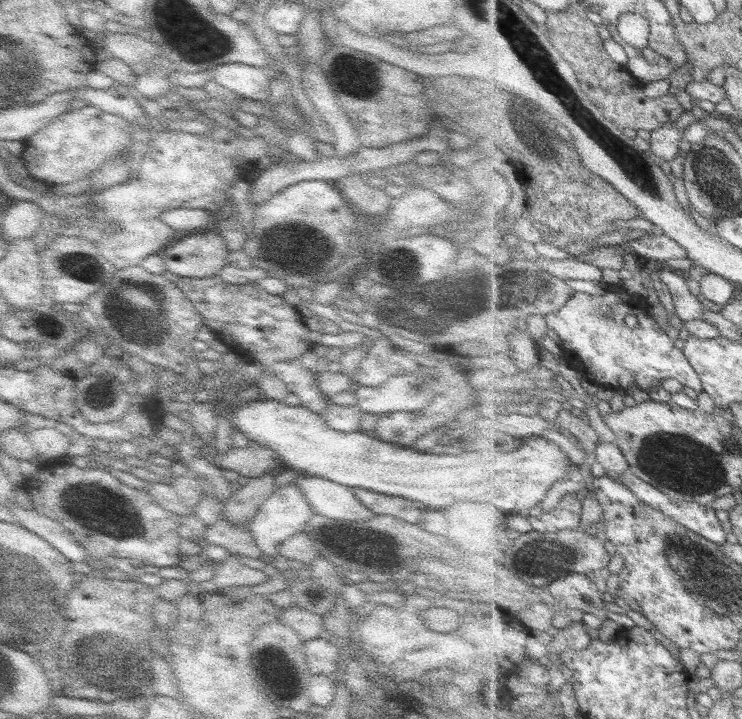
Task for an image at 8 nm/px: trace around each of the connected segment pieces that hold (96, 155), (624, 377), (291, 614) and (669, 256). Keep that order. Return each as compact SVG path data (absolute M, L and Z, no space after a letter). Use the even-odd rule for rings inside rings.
M87 105L82 110L58 116L49 126L32 135L24 142L20 158L38 182L44 182L49 187L70 184L90 176L108 158L122 152L122 148L130 148L130 130L130 124L120 116L112 116L100 108Z
M608 290L608 294L592 295L576 291L562 310L546 316L546 320L561 338L568 364L601 386L619 390L636 386L648 393L662 386L666 378L676 378L698 393L704 391L702 377L685 351L676 346L674 338L654 320L648 308L648 299L636 298L636 294L614 294L614 290ZM638 312L646 312L646 322L630 328L626 316Z
M291 604L280 616L281 622L298 632L302 642L308 642L324 635L324 619L316 613L300 609Z
M659 233L648 234L630 242L634 253L651 260L652 262L674 260L675 258L689 258L688 251L674 238Z

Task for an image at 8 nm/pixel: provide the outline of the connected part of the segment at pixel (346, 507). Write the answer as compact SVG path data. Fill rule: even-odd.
M299 472L299 478L294 484L310 501L315 513L321 516L347 522L362 522L376 516L370 507L362 504L351 487L302 472Z

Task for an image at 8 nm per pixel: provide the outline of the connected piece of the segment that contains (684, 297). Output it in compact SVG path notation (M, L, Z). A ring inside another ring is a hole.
M666 268L660 271L660 277L662 277L664 284L670 288L670 292L673 294L675 300L677 316L684 324L688 320L704 319L706 306L698 300L697 296L690 292L688 280L684 276L680 276L675 270Z

